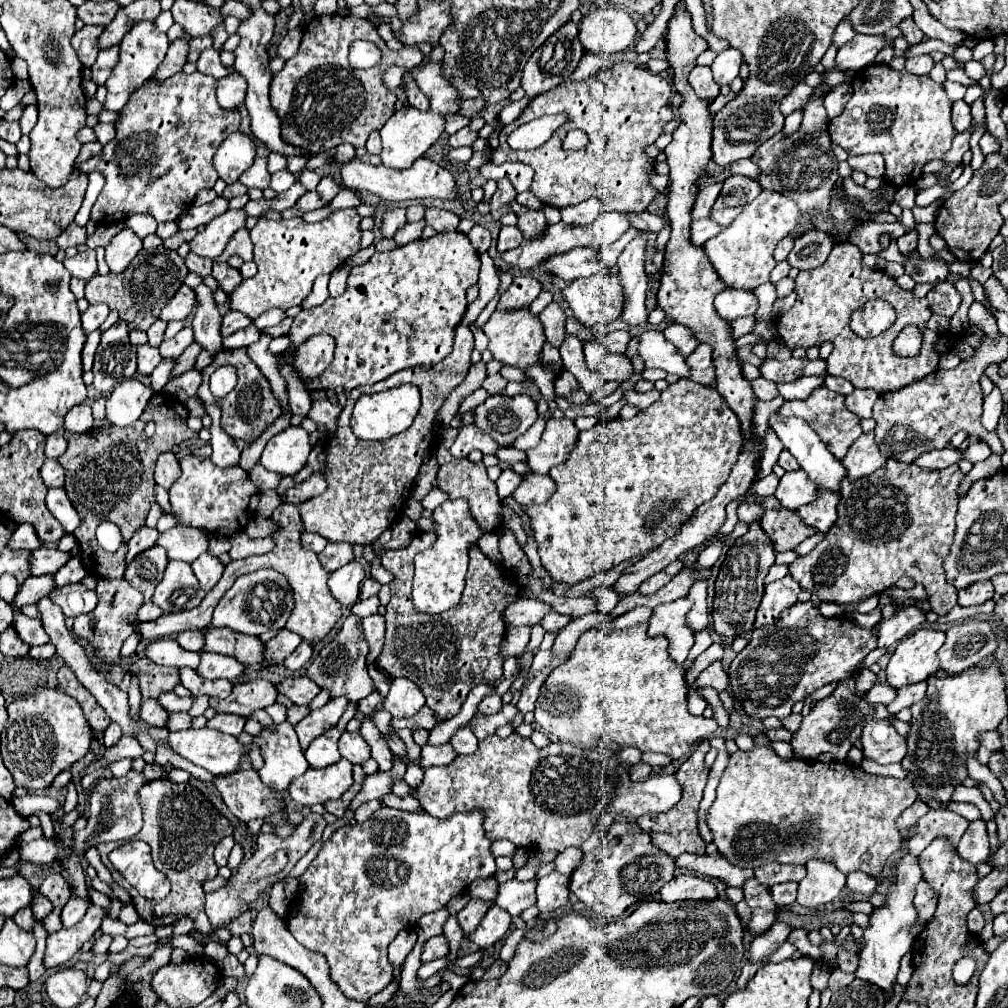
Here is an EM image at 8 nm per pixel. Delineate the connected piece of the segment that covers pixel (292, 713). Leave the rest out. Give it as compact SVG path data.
M293 705L287 710L287 721L295 726L299 721L310 713L308 706Z

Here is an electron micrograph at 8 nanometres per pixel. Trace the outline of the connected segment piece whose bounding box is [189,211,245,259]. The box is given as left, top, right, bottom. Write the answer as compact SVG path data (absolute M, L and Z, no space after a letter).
M225 211L215 221L207 223L205 231L197 233L193 241L189 241L189 249L199 257L215 259L223 253L229 237L245 225L245 213L241 211Z

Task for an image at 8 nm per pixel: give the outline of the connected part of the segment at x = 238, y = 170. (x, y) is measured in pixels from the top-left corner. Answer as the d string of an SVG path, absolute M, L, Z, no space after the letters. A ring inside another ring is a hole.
M247 133L229 135L217 149L213 157L215 171L225 183L235 183L239 175L253 165L255 159L255 141Z

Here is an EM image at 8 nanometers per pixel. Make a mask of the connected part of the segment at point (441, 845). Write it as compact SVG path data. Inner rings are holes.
M381 807L365 823L345 825L321 845L317 857L299 877L299 891L291 901L287 925L301 945L327 957L331 979L345 997L367 1003L373 995L383 991L393 979L387 947L397 933L403 929L415 929L425 913L443 909L453 897L465 893L473 881L491 877L497 871L483 821L483 809L437 819L425 811L411 813Z

